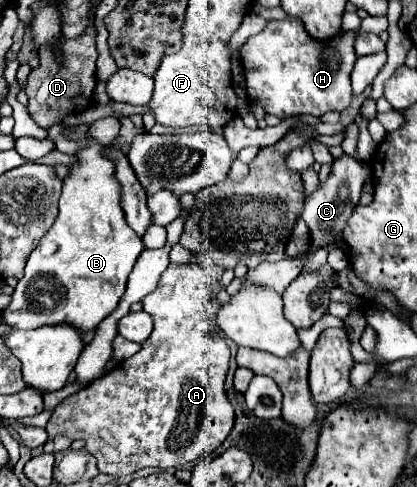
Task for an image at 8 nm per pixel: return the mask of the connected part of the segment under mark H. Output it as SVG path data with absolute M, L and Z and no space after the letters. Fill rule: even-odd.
M285 17L285 19L271 19L267 21L265 29L253 37L247 39L247 43L241 47L241 67L245 73L245 87L247 87L247 97L251 103L257 103L265 109L265 113L283 119L297 117L297 115L315 115L321 117L327 111L343 111L351 103L351 83L349 75L351 69L357 61L353 41L357 33L375 33L379 35L381 31L387 29L387 17L365 17L355 31L341 31L337 37L319 41L313 39L305 29L301 19L297 17Z

